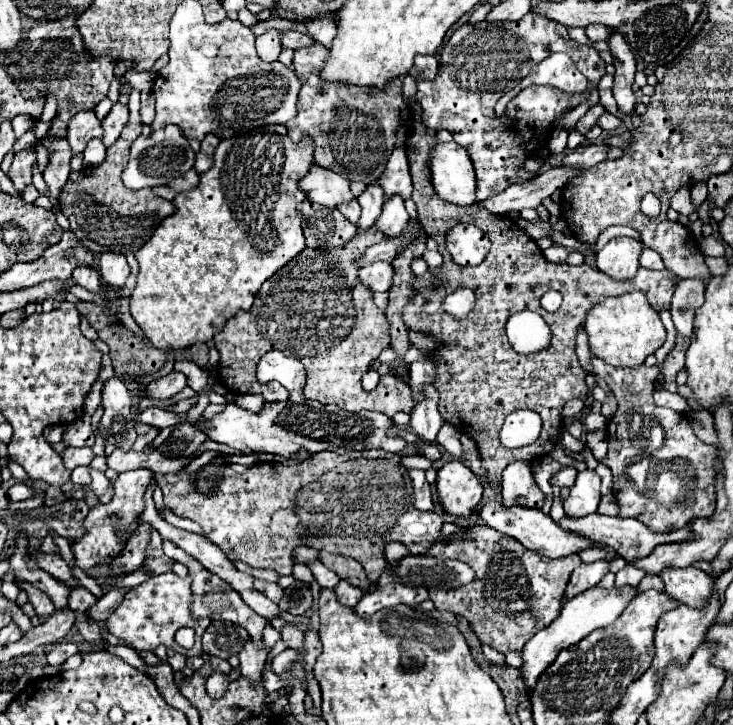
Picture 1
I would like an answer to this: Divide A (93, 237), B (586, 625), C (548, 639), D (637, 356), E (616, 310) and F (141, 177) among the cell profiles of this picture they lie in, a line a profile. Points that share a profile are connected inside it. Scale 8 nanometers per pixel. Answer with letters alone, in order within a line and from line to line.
A
B C
D E
F

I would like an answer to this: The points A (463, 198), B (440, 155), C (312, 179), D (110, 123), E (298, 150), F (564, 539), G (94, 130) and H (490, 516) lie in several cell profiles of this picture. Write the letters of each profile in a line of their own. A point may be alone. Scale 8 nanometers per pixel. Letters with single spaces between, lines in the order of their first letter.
A B
C
D
E
F H
G

